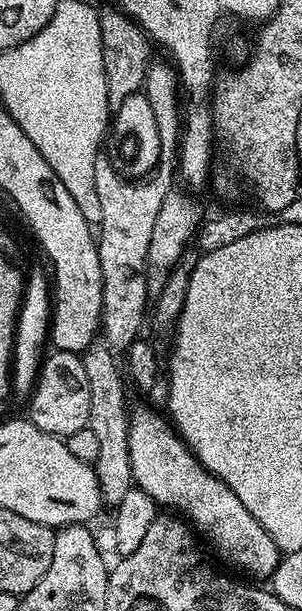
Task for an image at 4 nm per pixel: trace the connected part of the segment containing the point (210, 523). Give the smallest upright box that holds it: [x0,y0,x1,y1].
[127,409,283,579]

